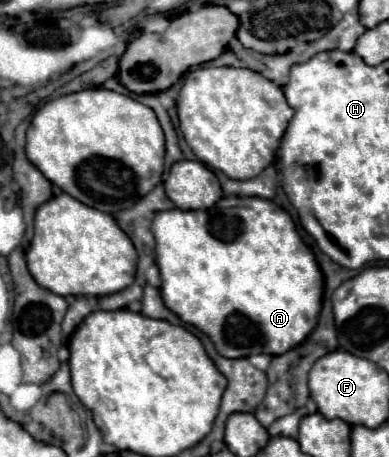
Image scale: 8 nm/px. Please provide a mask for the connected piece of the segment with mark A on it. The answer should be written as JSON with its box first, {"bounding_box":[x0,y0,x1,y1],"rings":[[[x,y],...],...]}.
{"bounding_box":[153,198,323,358],"rings":[[[221,198],[209,210],[167,210],[153,220],[155,262],[161,272],[161,298],[183,322],[207,334],[225,358],[285,354],[301,344],[317,324],[323,274],[303,244],[293,218],[265,198]]]}

